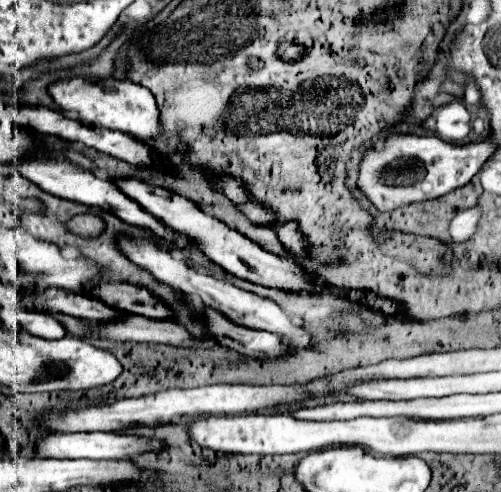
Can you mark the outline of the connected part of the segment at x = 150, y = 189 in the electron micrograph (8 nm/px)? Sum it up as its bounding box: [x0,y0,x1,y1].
[116,178,320,292]

